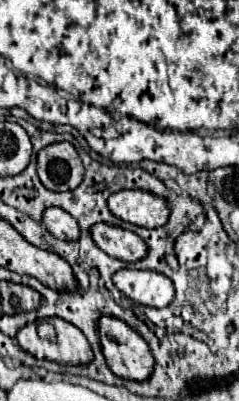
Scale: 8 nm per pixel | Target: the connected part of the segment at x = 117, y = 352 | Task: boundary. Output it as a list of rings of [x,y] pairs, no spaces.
[[[100,316],[98,336],[108,368],[128,380],[146,380],[154,368],[150,346],[116,316]]]

